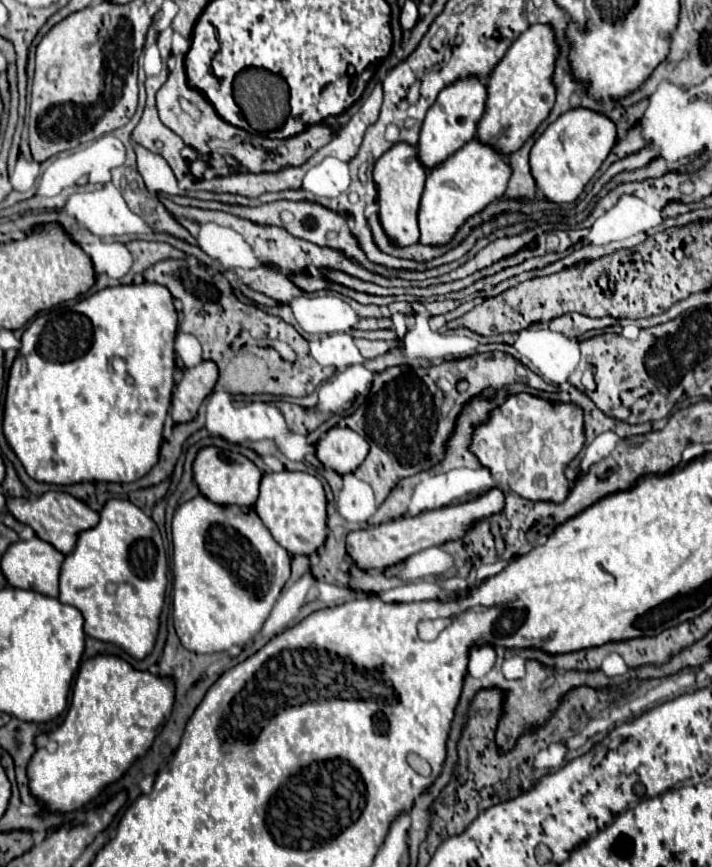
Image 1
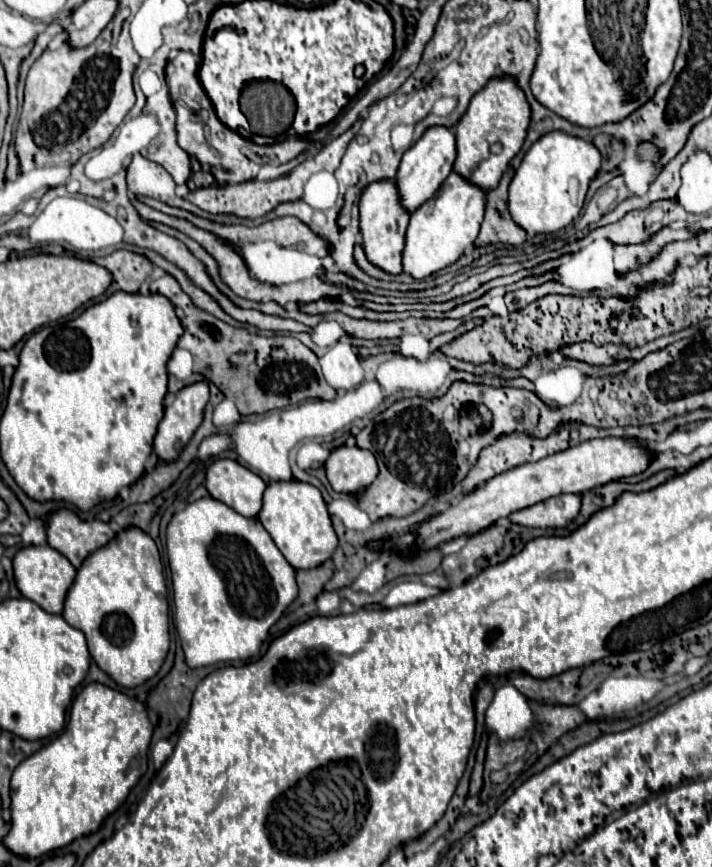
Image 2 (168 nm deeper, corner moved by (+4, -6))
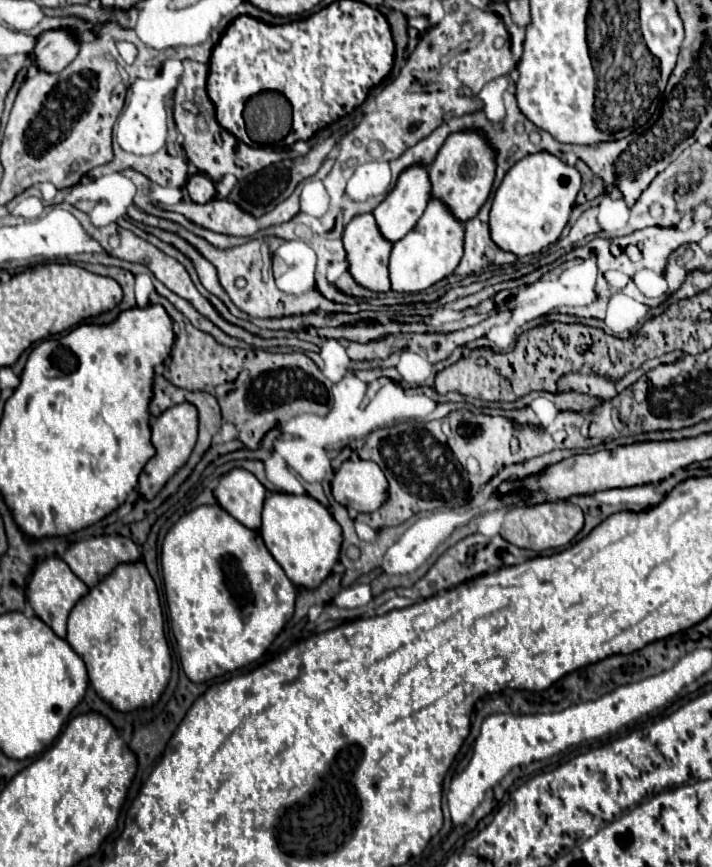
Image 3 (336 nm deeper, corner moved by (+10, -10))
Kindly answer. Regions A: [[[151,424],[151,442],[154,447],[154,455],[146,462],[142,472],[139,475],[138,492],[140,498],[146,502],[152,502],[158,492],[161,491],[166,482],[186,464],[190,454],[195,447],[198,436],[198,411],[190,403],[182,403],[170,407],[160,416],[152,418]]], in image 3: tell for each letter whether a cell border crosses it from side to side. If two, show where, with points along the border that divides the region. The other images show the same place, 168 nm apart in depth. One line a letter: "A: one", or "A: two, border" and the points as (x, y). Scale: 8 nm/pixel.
A: one

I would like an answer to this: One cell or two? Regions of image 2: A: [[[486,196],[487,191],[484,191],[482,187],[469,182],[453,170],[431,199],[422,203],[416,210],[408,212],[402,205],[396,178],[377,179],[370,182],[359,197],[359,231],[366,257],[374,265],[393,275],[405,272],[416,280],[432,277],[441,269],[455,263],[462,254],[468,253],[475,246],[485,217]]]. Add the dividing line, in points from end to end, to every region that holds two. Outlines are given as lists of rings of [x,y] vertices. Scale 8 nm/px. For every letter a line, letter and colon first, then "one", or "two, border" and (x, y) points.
A: two, border (411, 212), (408, 217), (404, 246), (401, 253), (403, 271)

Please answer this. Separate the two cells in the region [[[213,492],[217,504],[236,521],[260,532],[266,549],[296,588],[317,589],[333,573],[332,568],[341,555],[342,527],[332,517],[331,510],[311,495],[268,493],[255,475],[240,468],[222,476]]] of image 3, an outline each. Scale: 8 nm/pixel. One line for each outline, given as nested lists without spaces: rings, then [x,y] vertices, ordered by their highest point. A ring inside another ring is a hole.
[[[234,468],[221,477],[213,491],[217,504],[244,527],[259,531],[266,487],[246,469]]]
[[[269,492],[261,516],[260,535],[270,555],[282,567],[296,588],[317,589],[339,561],[342,527],[334,520],[331,510],[311,495],[291,495]]]

